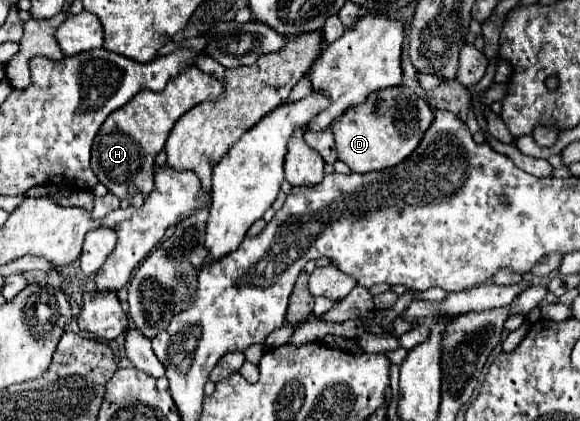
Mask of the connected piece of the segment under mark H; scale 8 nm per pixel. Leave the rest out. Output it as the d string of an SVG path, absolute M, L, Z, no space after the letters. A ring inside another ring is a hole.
M197 67L181 71L177 77L169 79L163 91L139 91L129 103L121 109L113 111L105 125L101 125L91 153L91 169L99 177L99 181L121 199L123 189L135 187L141 193L149 193L153 189L153 163L159 151L165 147L165 141L175 125L175 121L193 109L197 103L217 99L223 93L223 83L209 77Z

